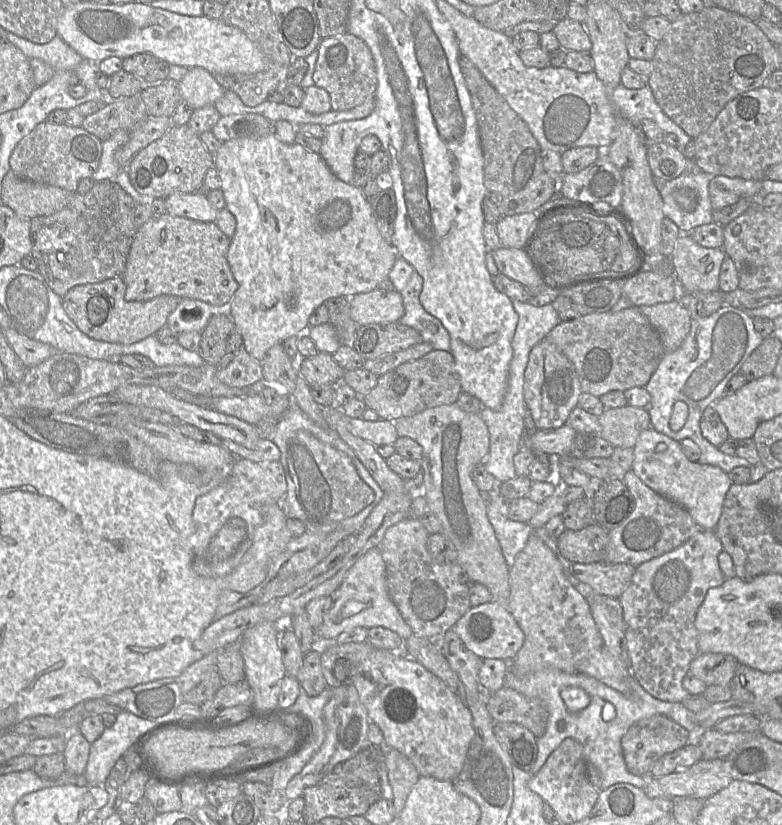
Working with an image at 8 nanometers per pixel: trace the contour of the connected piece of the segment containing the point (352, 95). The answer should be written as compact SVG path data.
M350 33L321 39L318 45L313 81L315 86L328 92L333 111L350 110L362 104L368 97L374 97L377 76L369 47L362 39Z

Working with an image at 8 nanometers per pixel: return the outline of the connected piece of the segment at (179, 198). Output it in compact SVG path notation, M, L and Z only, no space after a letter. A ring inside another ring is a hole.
M194 192L174 193L164 199L166 214L203 222L215 222L217 219L219 210L213 207L205 196Z

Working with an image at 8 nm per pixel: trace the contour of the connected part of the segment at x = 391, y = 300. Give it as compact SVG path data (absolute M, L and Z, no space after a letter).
M374 289L350 297L350 317L359 325L398 322L404 315L401 292Z

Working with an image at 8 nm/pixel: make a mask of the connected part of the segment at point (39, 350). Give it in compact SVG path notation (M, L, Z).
M13 328L1 330L9 345L27 368L37 366L60 352L49 344L19 334Z

